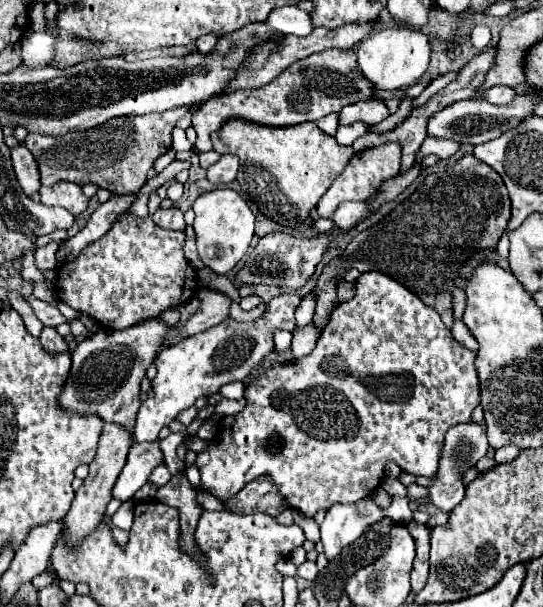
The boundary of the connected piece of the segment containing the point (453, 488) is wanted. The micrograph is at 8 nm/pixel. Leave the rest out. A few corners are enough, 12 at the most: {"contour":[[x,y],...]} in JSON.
{"contour":[[474,422],[446,432],[430,500],[452,512],[464,498],[460,476],[488,450]]}

